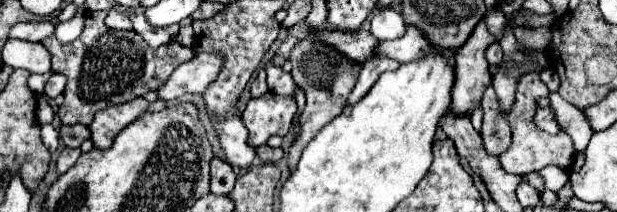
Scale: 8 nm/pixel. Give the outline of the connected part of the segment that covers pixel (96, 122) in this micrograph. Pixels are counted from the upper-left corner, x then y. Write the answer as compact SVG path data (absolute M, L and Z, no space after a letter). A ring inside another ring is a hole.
M135 98L131 102L119 104L119 106L109 106L107 110L101 110L99 114L95 114L89 132L91 132L91 142L93 148L99 150L107 150L113 142L113 138L119 134L119 130L123 130L123 126L127 126L129 122L133 122L135 118L139 118L139 114L143 114L145 110L163 110L167 104L157 100L157 102L147 102L143 98Z

